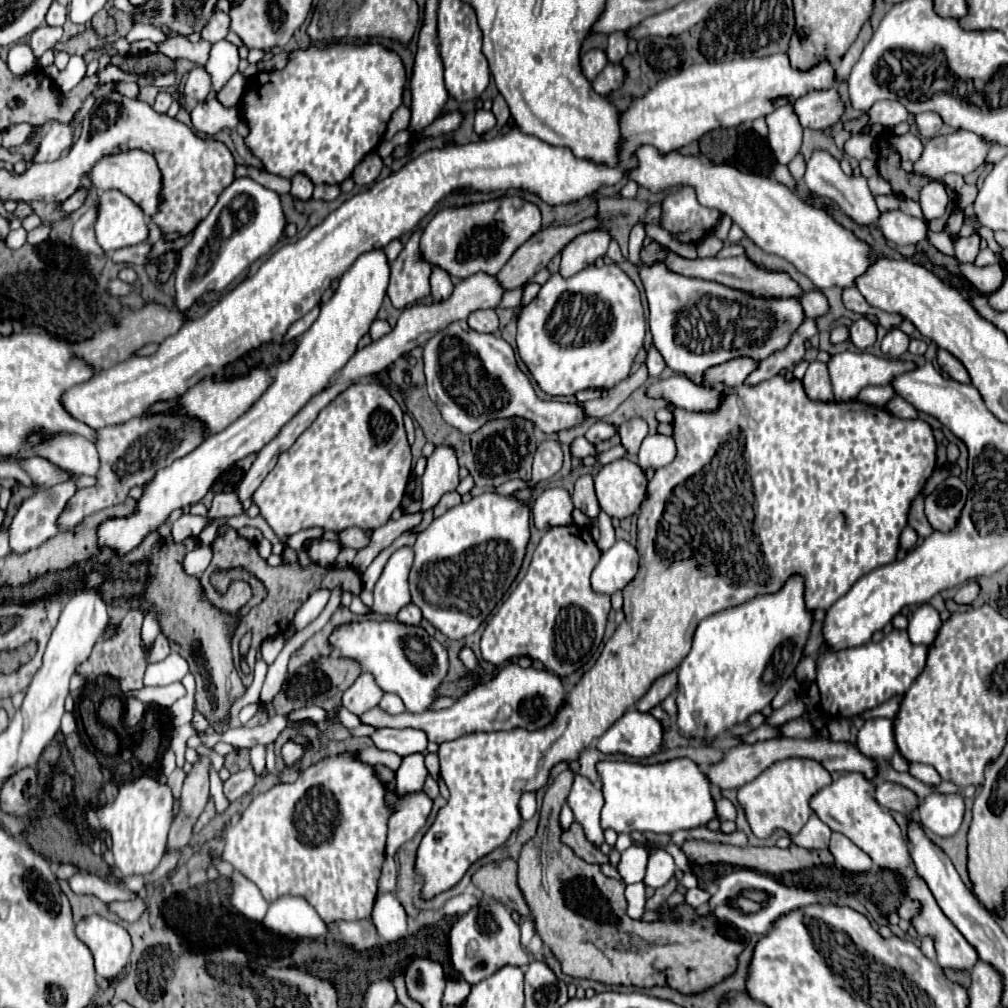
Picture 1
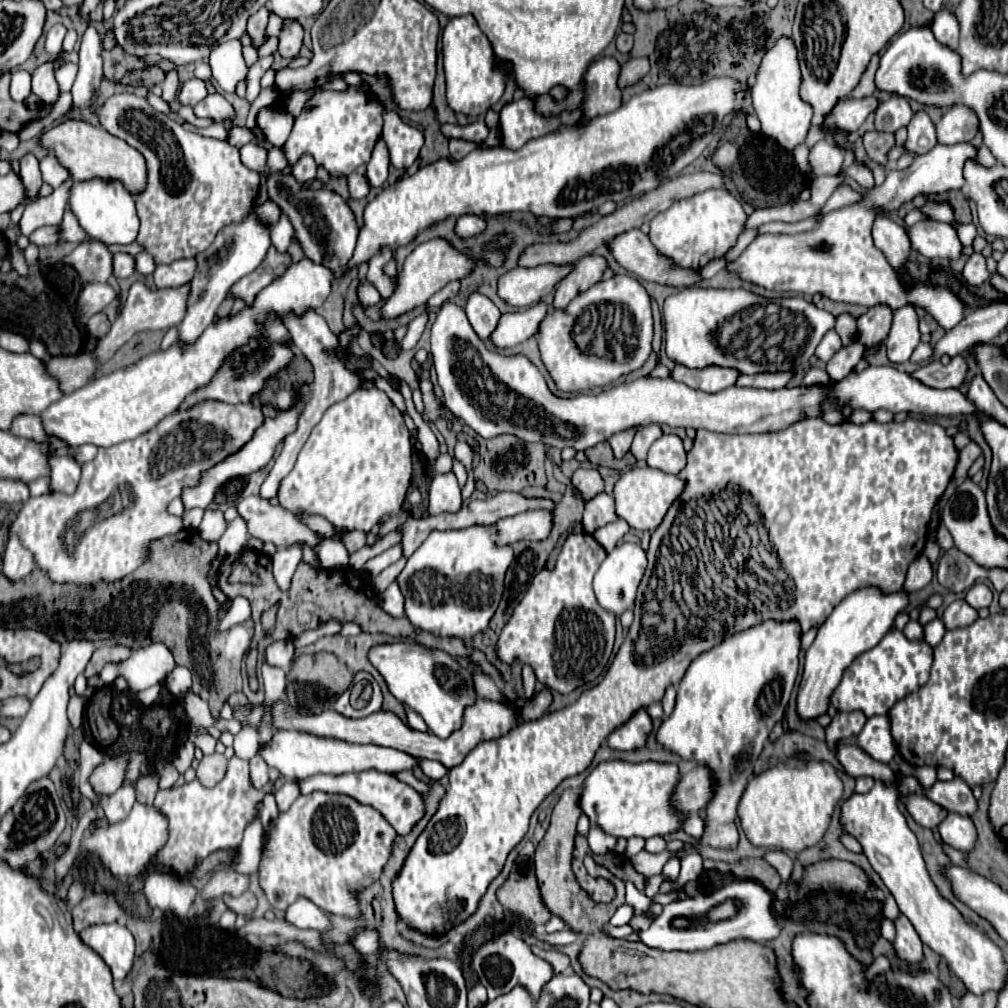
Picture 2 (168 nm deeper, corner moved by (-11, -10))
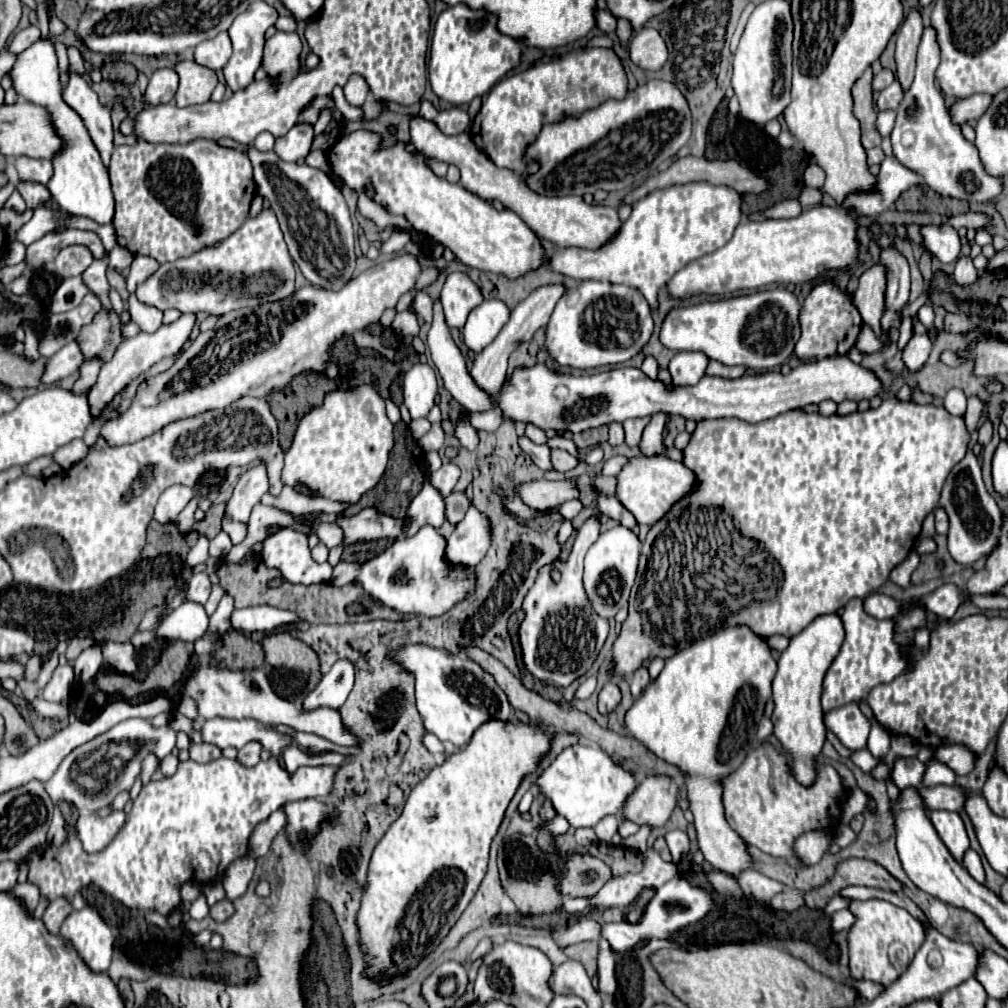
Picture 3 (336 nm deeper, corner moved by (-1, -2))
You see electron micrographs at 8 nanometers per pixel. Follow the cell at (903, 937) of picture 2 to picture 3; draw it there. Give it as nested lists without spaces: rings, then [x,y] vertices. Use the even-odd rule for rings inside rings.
[[[852,900],[848,910],[856,922],[848,930],[848,968],[852,980],[874,980],[884,986],[892,984],[908,966],[926,938],[924,926],[908,914],[908,910],[886,900]]]

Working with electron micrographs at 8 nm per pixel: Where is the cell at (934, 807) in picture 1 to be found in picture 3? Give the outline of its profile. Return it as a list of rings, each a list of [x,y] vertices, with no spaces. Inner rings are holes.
[[[930,810],[928,818],[932,826],[936,828],[940,840],[946,844],[950,854],[962,862],[966,850],[970,848],[970,840],[964,828],[964,822],[958,812],[948,812],[948,810]]]

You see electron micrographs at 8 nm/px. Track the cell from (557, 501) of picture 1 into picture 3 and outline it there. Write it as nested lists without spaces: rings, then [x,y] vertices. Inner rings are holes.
[[[472,506],[448,538],[448,552],[444,552],[444,560],[448,560],[448,564],[464,564],[464,568],[474,568],[484,558],[488,546],[488,518]]]

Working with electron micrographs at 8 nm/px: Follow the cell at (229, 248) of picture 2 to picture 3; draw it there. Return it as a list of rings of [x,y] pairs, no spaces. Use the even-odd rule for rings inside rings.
[[[182,314],[176,322],[162,326],[154,334],[140,332],[138,336],[124,340],[124,344],[116,350],[114,358],[100,368],[100,376],[96,384],[88,390],[88,404],[92,404],[92,412],[100,412],[100,408],[104,408],[104,404],[108,404],[116,392],[120,392],[130,380],[138,378],[140,374],[146,374],[156,362],[160,362],[162,358],[174,356],[188,342],[188,336],[194,328],[194,320],[196,320],[194,314]]]

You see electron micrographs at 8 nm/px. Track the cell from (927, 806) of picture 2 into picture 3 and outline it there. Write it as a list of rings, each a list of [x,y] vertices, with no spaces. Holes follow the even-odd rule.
[[[954,784],[954,786],[934,786],[934,788],[920,788],[920,796],[924,798],[924,806],[930,810],[962,810],[968,790]]]

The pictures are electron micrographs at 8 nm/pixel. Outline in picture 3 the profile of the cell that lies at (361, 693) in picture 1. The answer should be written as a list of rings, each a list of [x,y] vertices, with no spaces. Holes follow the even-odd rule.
[[[338,660],[328,674],[322,676],[320,684],[302,700],[304,712],[316,710],[322,706],[340,708],[350,694],[354,684],[354,666],[348,660]]]

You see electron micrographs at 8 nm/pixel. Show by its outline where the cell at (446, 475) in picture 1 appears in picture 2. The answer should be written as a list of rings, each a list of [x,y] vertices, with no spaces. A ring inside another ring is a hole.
[[[454,472],[438,474],[432,484],[430,484],[430,504],[428,512],[432,516],[442,514],[442,512],[458,512],[462,506],[462,496],[460,496],[460,484],[454,476]]]

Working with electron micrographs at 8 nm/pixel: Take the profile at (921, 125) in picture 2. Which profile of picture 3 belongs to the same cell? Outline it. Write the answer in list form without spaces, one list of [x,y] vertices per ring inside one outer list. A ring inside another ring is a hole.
[[[912,10],[908,14],[908,20],[900,26],[900,32],[896,36],[896,66],[898,66],[898,80],[904,90],[910,88],[914,80],[914,68],[916,68],[916,50],[922,36],[922,18],[918,10]]]

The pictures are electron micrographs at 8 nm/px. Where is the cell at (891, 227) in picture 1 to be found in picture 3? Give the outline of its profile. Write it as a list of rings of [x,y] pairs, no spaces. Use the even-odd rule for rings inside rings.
[[[922,226],[926,246],[940,262],[956,262],[960,256],[960,238],[952,226]]]

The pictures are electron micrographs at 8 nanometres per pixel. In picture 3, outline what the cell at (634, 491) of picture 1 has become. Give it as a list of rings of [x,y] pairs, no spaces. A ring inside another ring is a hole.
[[[638,456],[618,474],[616,498],[636,516],[638,524],[652,526],[662,520],[678,500],[688,496],[692,488],[696,488],[696,474],[682,462],[670,460],[668,456]]]

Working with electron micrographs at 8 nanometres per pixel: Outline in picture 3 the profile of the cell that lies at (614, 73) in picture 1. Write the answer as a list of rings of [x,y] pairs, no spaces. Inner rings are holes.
[[[642,28],[630,38],[630,58],[644,70],[660,70],[668,60],[668,48],[656,28]]]

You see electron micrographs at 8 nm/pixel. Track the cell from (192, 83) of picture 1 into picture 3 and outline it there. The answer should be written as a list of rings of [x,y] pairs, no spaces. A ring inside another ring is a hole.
[[[160,68],[152,74],[146,92],[142,94],[142,102],[148,106],[158,106],[158,104],[168,104],[174,100],[178,88],[178,76],[172,68]]]

